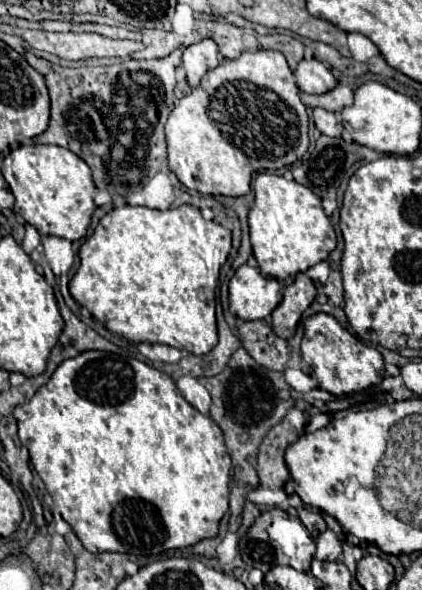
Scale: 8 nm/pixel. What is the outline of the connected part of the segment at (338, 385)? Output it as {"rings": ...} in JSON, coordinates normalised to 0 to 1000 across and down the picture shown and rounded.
{"rings":[[[751,531],[723,544],[723,571],[713,578],[713,598],[718,608],[742,622],[756,656],[789,669],[822,669],[879,653],[898,653],[912,639],[903,598],[855,581],[841,568],[832,568],[818,554],[808,554],[808,547],[794,537],[775,531]]]}

